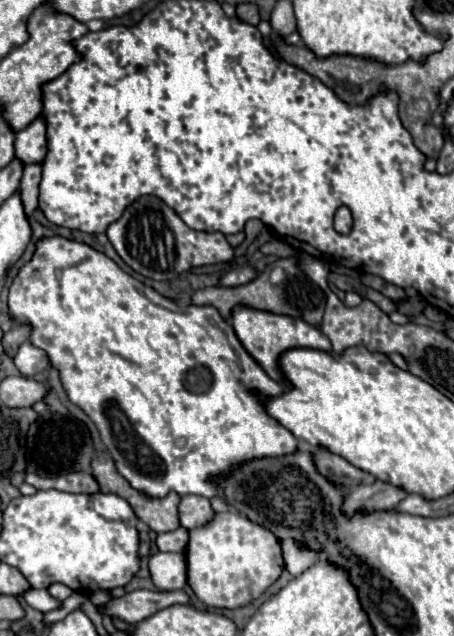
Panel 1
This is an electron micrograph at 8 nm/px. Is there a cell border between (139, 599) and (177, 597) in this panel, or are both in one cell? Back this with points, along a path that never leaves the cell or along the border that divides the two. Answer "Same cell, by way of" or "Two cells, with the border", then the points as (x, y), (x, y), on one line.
Same cell, by way of (158, 596)

